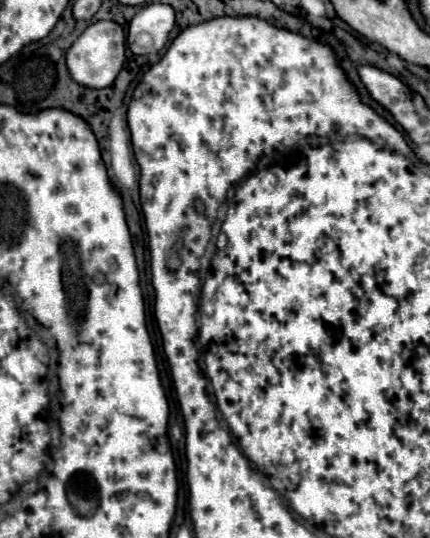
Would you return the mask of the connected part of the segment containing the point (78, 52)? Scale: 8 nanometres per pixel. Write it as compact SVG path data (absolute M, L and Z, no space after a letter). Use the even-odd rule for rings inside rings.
M97 21L89 25L67 51L67 67L73 81L91 89L109 87L115 81L117 73L121 71L123 61L125 61L125 33L123 27L115 21Z

